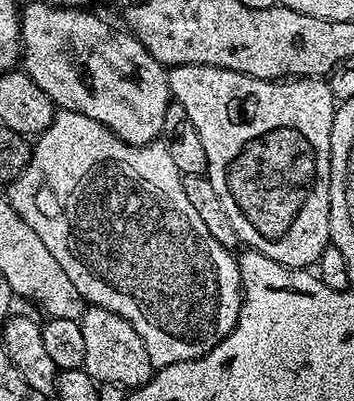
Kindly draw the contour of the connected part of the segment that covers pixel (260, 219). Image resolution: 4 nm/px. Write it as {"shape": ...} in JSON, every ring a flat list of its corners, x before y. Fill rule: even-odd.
{"shape":[[178,65,177,67,167,68,168,73,168,93,169,96,177,103,182,105,182,109,186,109,186,117,190,117,190,125,194,125,194,129,198,133,198,137,202,137,202,149,206,149,206,161,208,162,207,176,210,185,214,185,214,190,218,193,218,201,222,201,222,209,226,209,226,217,230,221,230,225,234,225,237,240,245,248,262,253,266,257,270,257,274,261,278,261,287,267,297,269,308,269,319,260,320,255,330,245,330,137,332,136,332,126,334,125,334,117,336,116,336,108,338,100,332,95,332,90,328,84,327,78,324,77,289,77,283,81,273,81,270,79,255,79,249,75,243,75,237,71,230,69,222,69,221,67,211,67,210,65]]}

